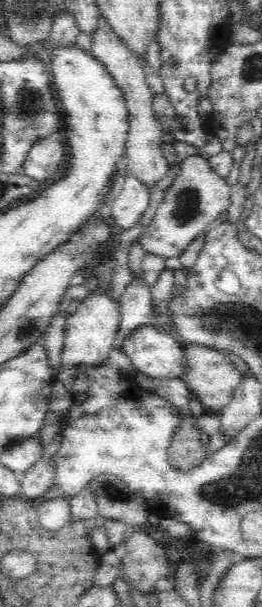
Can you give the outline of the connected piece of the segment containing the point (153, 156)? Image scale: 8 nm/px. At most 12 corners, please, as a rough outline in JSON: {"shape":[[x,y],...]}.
{"shape":[[101,17],[91,54],[122,89],[126,172],[150,189],[168,173],[141,62]]}

